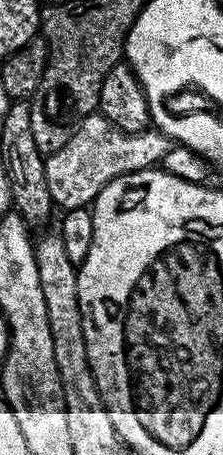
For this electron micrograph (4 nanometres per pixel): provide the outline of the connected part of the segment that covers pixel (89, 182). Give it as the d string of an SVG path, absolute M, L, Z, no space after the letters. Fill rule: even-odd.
M93 113L76 126L75 134L69 140L69 144L65 144L65 148L57 148L57 152L46 155L45 180L49 180L49 196L56 207L63 212L76 210L82 206L90 207L95 197L105 188L105 184L138 170L158 167L166 154L170 152L172 145L171 139L160 130L148 128L142 134L126 134L121 132L121 128L105 121L102 114Z

